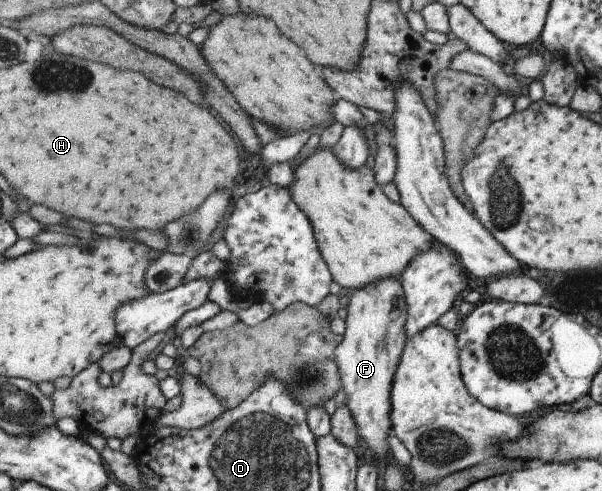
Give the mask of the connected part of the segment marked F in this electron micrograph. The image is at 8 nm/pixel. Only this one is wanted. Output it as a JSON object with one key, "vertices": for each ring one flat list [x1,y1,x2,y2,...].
{"vertices":[[390,276,372,282,360,290,353,290,347,309,346,328,341,346,336,350,336,362,342,380,345,403,354,422,358,424,359,437,374,452,378,462,392,460,388,435,393,428,394,378,402,362,406,346,406,292,401,278]]}

